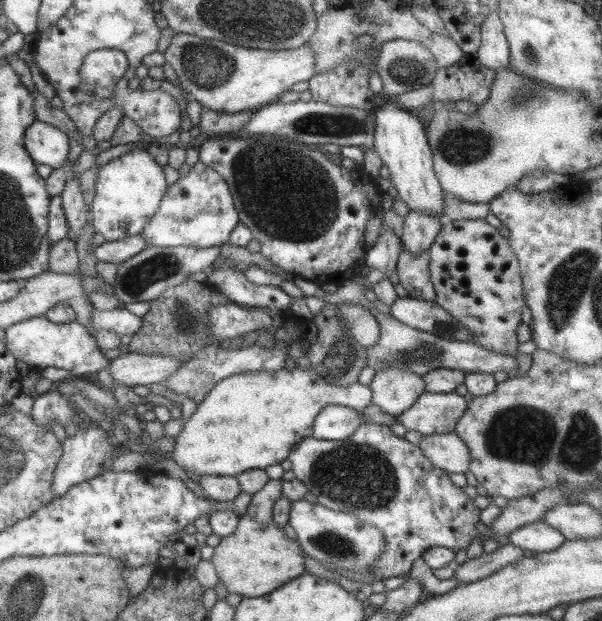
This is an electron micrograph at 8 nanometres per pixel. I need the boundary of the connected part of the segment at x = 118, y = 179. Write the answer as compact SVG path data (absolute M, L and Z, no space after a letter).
M145 148L131 150L98 168L95 194L89 212L94 232L102 234L107 242L135 236L158 209L167 183L162 166L157 164Z

